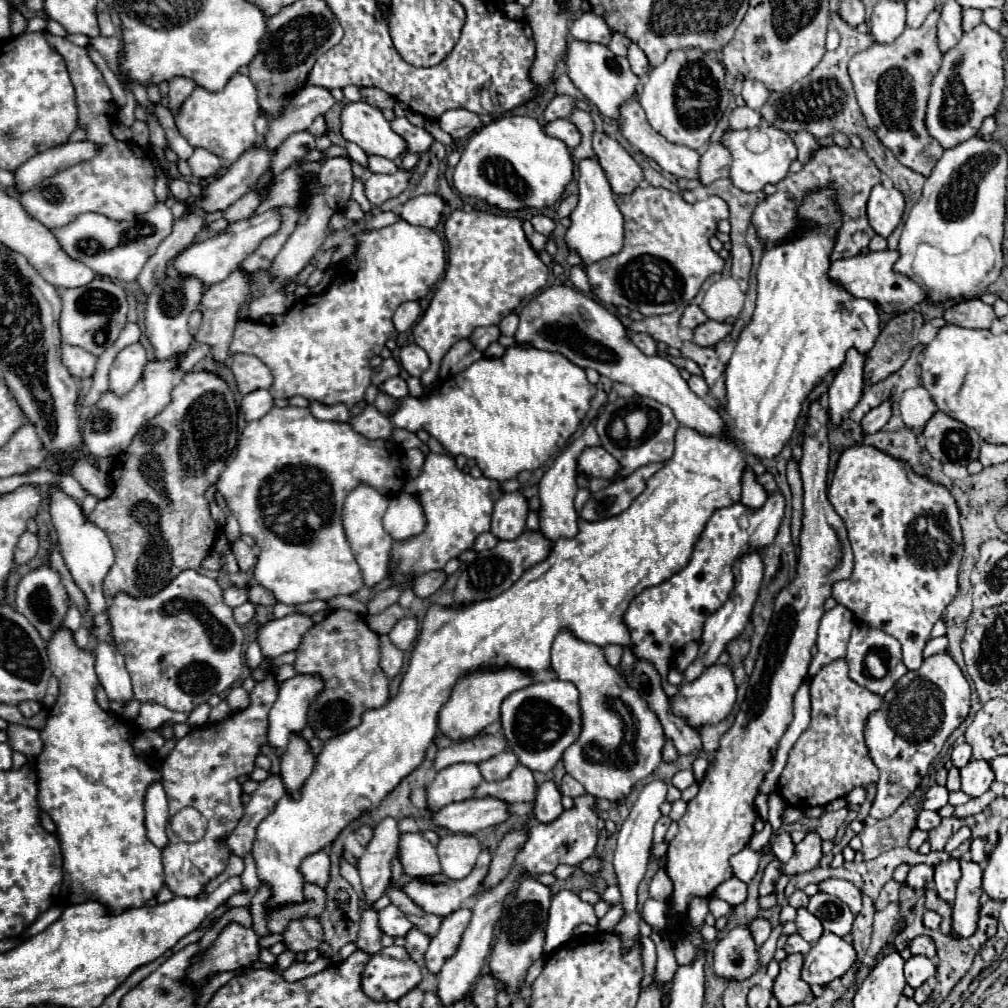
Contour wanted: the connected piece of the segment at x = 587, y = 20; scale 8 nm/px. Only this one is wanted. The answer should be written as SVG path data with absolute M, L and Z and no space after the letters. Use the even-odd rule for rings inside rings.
M586 12L580 18L576 18L570 26L570 34L574 40L582 40L582 42L598 42L598 44L608 44L612 38L612 32L608 28L608 24L596 16L594 12Z

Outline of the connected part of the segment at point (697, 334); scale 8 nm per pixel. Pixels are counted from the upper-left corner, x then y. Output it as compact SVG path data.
M708 320L706 324L700 324L694 330L694 342L702 348L710 348L716 346L720 340L724 340L728 334L730 334L730 324Z

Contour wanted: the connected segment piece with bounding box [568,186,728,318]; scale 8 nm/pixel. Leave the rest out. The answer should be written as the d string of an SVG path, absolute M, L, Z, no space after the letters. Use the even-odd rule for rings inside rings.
M648 186L636 188L630 196L616 196L616 204L620 210L624 206L626 220L622 252L588 266L578 252L568 252L568 264L584 268L590 288L600 302L638 310L644 318L662 316L688 304L708 276L722 272L724 260L708 244L718 222L728 218L728 204L720 196L688 204L680 194Z

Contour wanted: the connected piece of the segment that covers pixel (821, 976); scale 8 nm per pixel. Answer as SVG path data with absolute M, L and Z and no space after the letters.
M824 932L804 958L802 980L810 986L824 986L844 976L856 962L856 952L850 942L832 932Z

